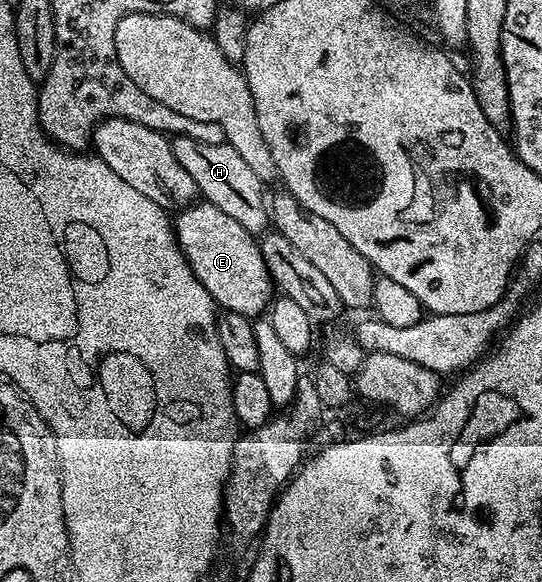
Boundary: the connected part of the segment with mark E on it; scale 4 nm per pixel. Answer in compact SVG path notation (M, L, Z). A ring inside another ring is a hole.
M196 201L180 211L183 212L173 219L175 242L212 301L223 311L248 317L262 316L273 298L273 282L262 259L260 240L242 228L240 222L233 221L228 214L206 201Z

